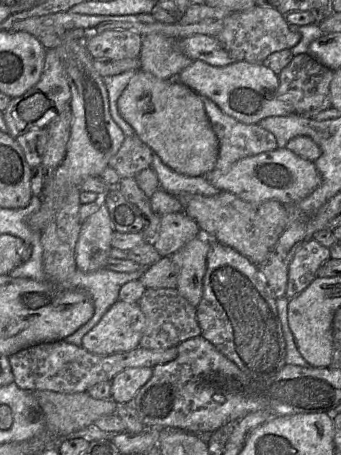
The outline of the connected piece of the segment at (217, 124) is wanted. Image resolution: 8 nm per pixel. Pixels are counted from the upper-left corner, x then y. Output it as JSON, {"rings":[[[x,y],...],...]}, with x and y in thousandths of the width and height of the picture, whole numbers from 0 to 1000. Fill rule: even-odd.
{"rings":[[[601,211],[589,213],[595,218],[604,251],[642,312],[642,336],[633,363],[625,374],[601,382],[601,391],[610,400],[622,400],[639,389],[663,382],[704,349],[815,325],[809,301],[795,290],[771,284],[757,273],[710,270],[657,248],[636,229],[613,215]]]}

